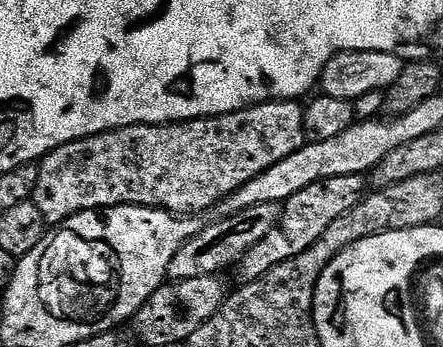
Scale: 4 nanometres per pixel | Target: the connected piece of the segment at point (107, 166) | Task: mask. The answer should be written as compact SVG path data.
M273 100L261 106L247 106L233 114L218 114L215 118L105 130L93 138L68 142L57 150L51 150L39 163L38 184L31 201L35 202L38 212L48 224L63 224L83 210L101 211L109 206L150 206L177 216L196 216L201 213L199 210L211 211L238 188L254 180L254 176L278 164L278 160L286 160L286 156L297 150L302 129L301 103L296 100Z

